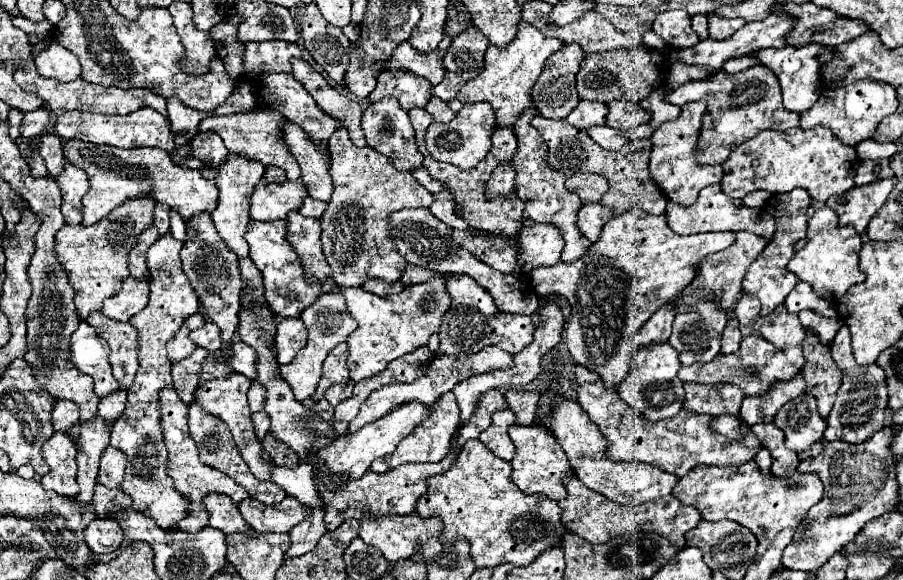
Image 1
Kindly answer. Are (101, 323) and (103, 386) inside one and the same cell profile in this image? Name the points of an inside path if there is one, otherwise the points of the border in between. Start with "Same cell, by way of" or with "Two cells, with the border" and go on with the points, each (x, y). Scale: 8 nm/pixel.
Two cells, with the border (86, 320), (96, 330), (98, 337), (101, 337), (109, 345), (108, 361), (112, 366), (112, 371), (115, 375), (115, 378), (120, 382), (120, 388)

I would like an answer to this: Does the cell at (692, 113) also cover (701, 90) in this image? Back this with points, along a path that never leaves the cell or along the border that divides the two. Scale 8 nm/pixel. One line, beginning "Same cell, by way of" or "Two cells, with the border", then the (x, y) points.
Two cells, with the border (681, 106), (694, 101), (703, 101), (707, 105), (706, 112), (702, 117), (702, 128), (700, 138), (698, 139), (696, 157), (703, 164), (722, 164)

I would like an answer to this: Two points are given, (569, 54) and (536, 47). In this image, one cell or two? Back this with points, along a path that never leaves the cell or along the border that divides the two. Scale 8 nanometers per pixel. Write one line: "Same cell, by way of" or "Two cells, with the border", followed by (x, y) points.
Two cells, with the border (533, 104), (532, 87), (534, 87), (539, 79), (546, 59), (552, 53), (558, 51), (563, 44)

